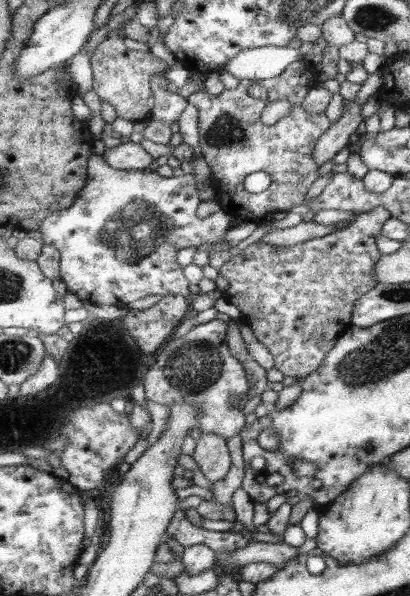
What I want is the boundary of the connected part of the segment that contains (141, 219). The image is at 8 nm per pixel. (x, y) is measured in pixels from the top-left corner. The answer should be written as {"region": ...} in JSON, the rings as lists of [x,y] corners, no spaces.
{"region":[[[99,152],[90,158],[90,178],[79,198],[70,208],[48,215],[38,230],[44,244],[54,245],[60,251],[60,280],[66,284],[67,292],[76,294],[84,302],[127,307],[130,302],[150,295],[192,296],[190,282],[176,264],[178,250],[222,241],[220,237],[226,235],[232,219],[231,213],[223,212],[222,208],[205,219],[200,217],[198,210],[202,201],[192,173],[178,172],[178,178],[166,178],[150,169],[112,168]]]}

